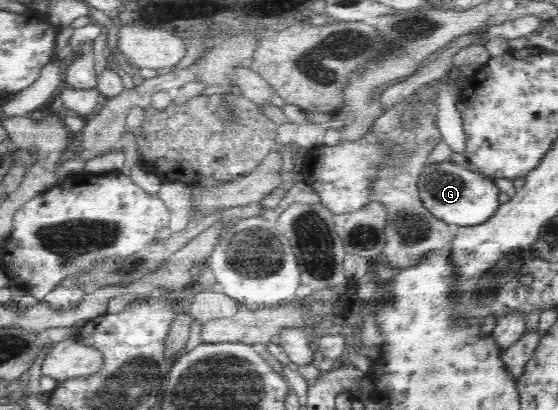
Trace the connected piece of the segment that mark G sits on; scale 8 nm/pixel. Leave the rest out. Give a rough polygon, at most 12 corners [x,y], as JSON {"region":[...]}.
{"region":[[450,160],[424,166],[420,198],[436,219],[486,222],[493,179]]}

